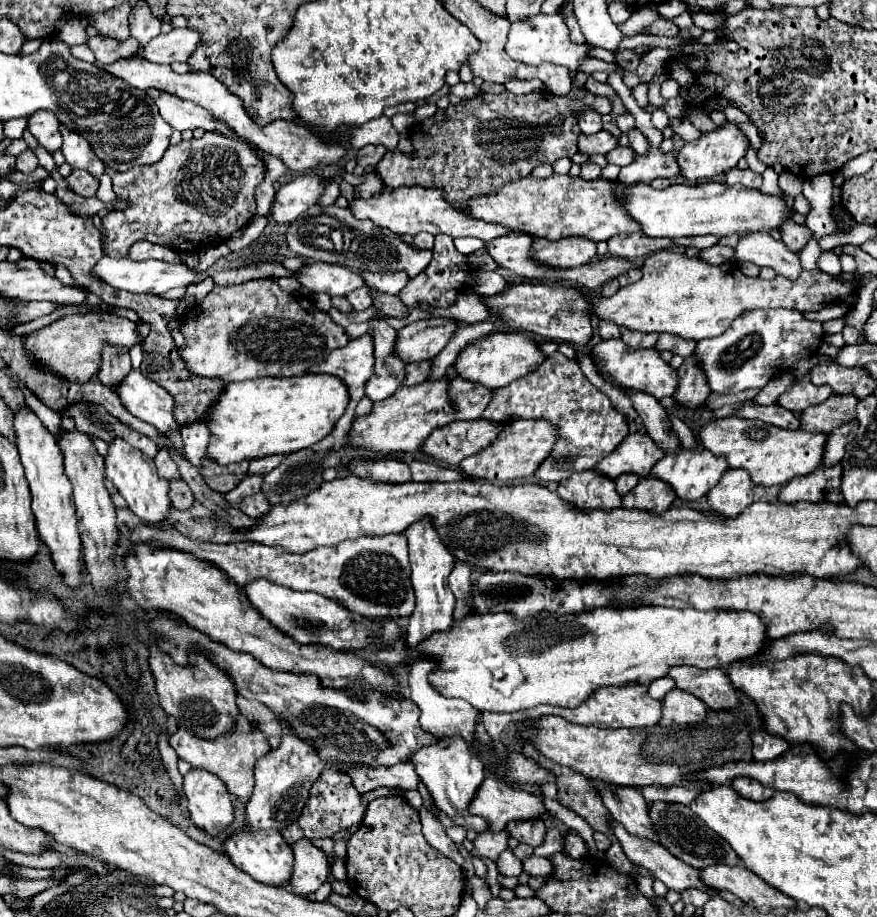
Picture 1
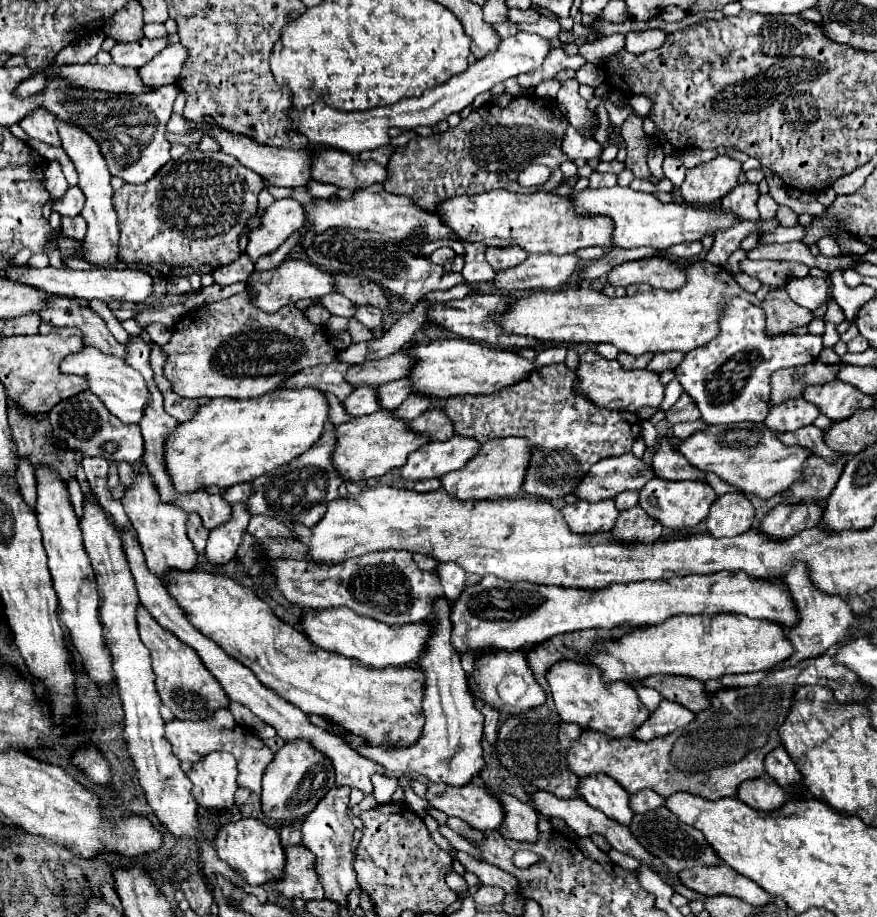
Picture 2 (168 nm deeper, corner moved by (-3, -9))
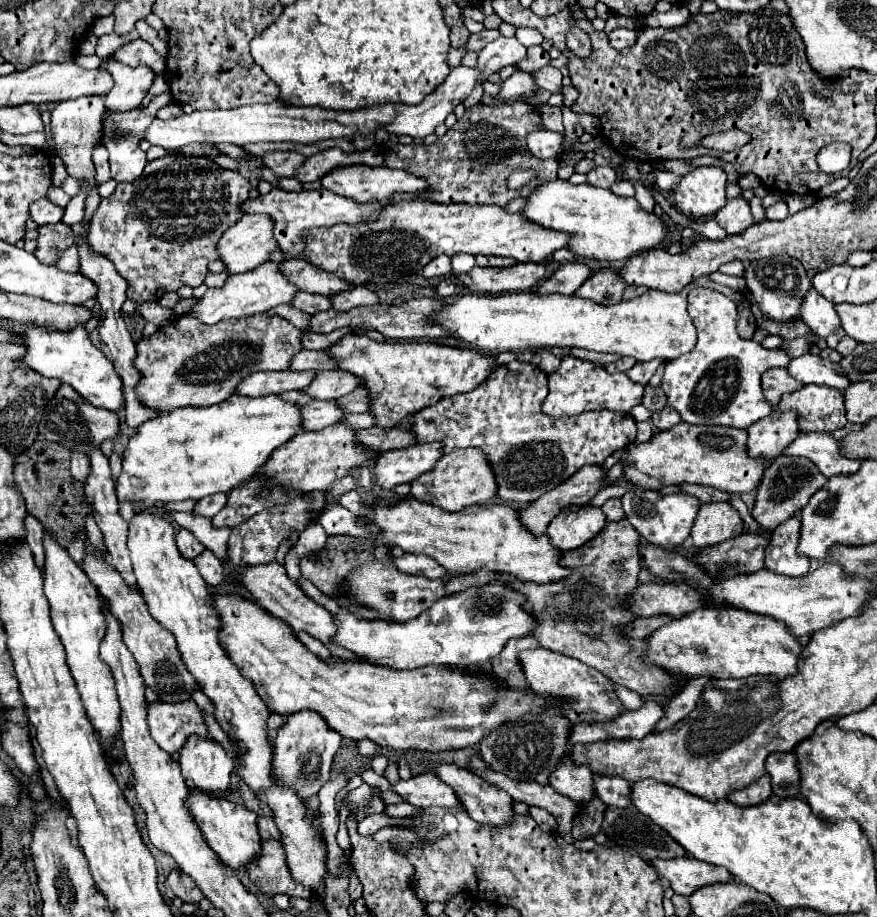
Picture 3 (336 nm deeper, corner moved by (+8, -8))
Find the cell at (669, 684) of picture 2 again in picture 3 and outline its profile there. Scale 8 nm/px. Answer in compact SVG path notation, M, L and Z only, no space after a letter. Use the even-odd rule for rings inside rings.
M623 517L621 521L609 521L605 529L597 537L593 537L593 541L587 541L585 545L581 545L581 549L573 549L561 557L561 565L573 567L573 573L559 583L521 583L515 577L497 575L481 569L469 575L451 577L445 583L445 593L459 593L471 585L485 585L497 579L507 581L525 595L525 607L531 609L537 619L531 635L545 649L579 659L581 663L599 669L615 685L627 687L639 693L645 701L651 701L653 697L657 697L657 693L669 693L669 689L673 689L677 681L663 669L645 665L639 659L639 655L647 647L645 641L625 639L617 633L619 625L633 621L633 615L623 609L621 599L625 597L625 593L631 593L633 587L637 587L637 573L641 569L639 549L641 535Z

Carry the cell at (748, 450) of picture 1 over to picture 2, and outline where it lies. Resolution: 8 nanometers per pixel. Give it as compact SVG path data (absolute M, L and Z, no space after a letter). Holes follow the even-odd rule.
M738 422L732 426L706 426L706 428L694 432L692 436L688 436L686 440L682 440L678 444L678 452L688 460L688 464L696 466L698 470L714 472L718 478L736 486L746 496L754 494L758 498L772 498L774 494L786 492L788 486L792 486L792 482L800 476L800 470L802 470L806 458L812 456L812 454L804 454L804 450L800 450L798 446L784 446L770 430L764 430L762 422L760 422L760 426L756 426L754 422Z

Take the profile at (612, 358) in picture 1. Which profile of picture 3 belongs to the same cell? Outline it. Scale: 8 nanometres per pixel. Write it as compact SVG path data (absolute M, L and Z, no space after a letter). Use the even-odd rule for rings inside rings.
M565 355L561 359L559 369L549 375L549 395L543 403L543 413L551 417L569 417L581 411L597 411L597 409L629 413L631 407L641 403L643 391L645 387L641 383L631 381L625 373L611 375L603 367L581 361L573 355Z

